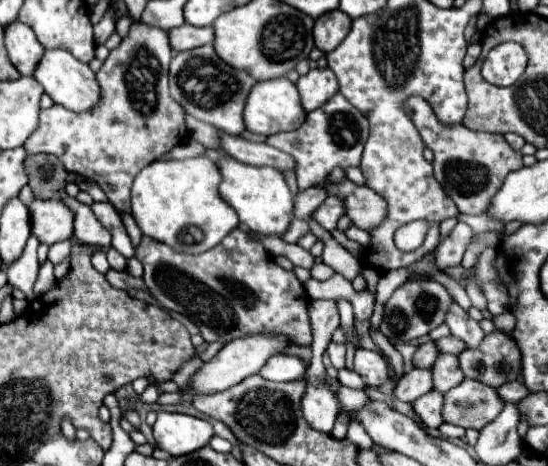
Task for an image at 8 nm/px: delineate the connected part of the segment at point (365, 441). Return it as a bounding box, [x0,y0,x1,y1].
[346,419,373,449]

